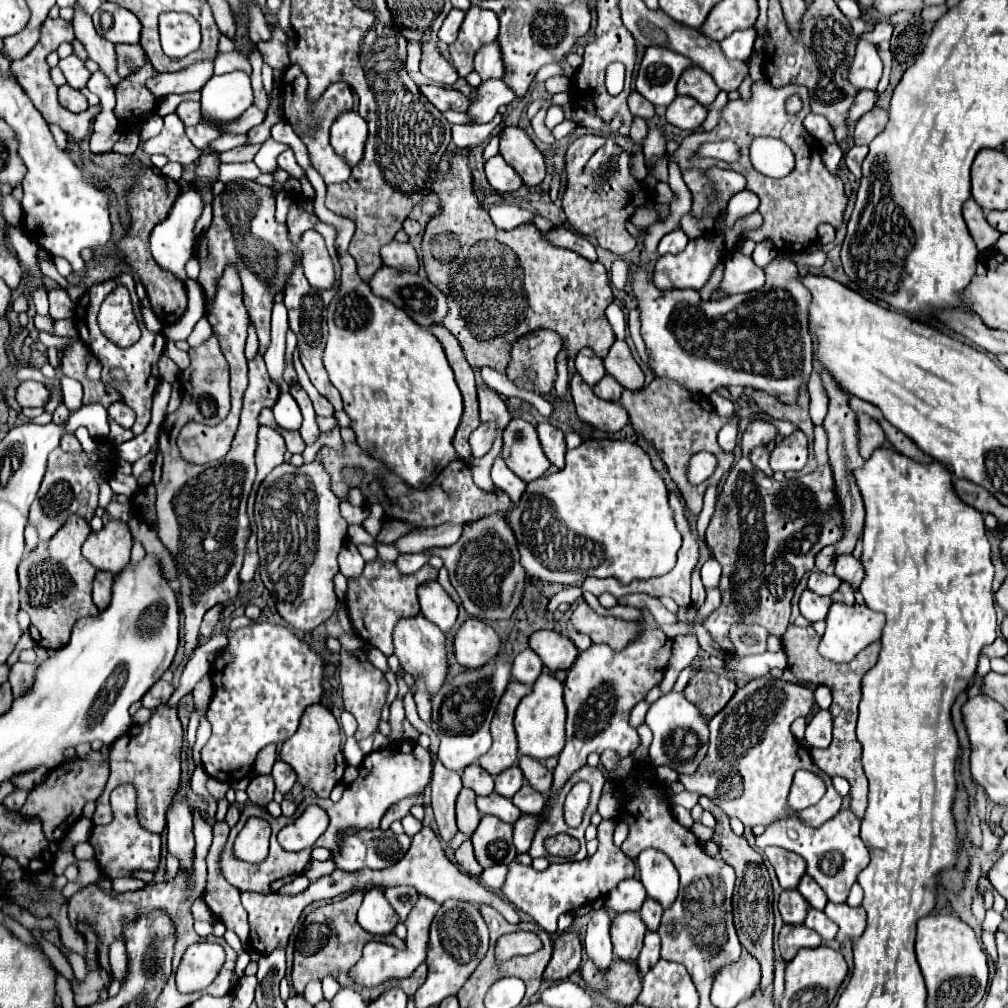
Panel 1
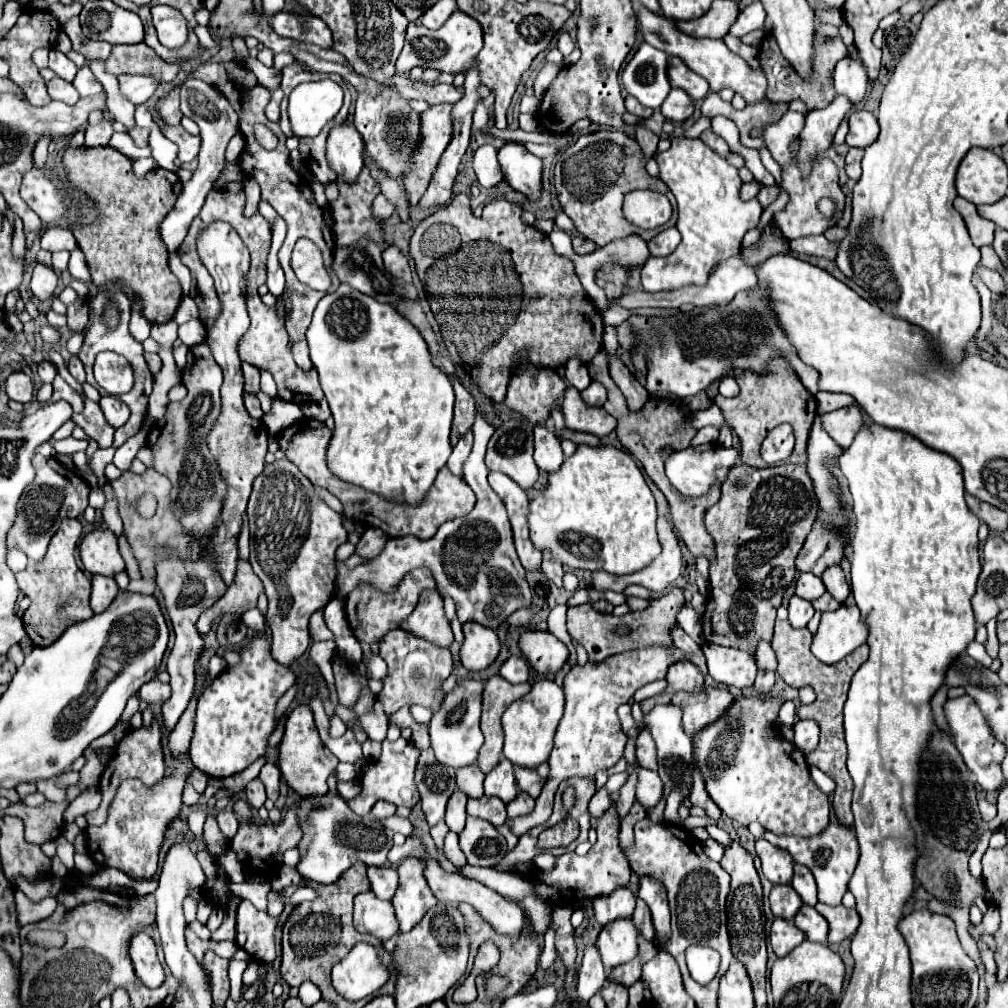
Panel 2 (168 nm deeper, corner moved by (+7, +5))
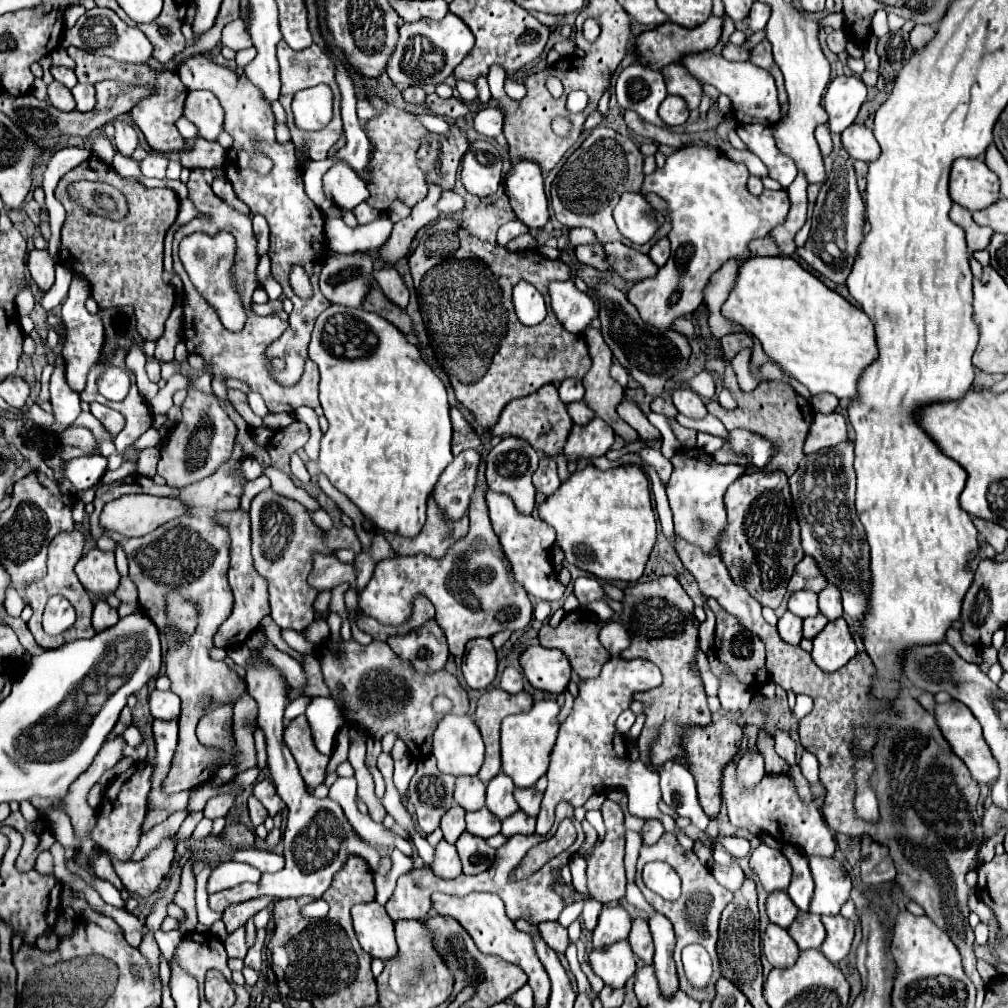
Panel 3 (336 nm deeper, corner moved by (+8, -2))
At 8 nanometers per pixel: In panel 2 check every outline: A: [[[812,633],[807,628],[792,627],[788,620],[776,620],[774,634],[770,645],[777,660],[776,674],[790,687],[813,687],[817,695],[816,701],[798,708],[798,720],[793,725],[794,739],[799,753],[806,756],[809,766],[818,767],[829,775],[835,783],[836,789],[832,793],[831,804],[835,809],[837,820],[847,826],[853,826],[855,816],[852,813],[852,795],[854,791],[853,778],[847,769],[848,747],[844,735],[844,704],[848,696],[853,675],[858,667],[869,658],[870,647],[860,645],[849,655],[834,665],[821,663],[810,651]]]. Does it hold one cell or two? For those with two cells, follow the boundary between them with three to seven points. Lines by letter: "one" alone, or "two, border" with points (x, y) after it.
A: two, border (798, 719), (813, 719), (819, 728), (819, 739), (816, 747), (805, 755)

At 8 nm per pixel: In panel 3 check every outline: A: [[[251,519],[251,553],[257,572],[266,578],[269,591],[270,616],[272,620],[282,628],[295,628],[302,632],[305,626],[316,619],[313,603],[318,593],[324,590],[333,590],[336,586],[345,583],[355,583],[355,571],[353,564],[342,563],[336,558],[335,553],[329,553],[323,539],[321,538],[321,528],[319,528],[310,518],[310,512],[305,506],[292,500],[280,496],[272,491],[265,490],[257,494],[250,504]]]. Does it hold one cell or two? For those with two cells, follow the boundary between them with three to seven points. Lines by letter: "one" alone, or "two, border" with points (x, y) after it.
A: two, border (328, 552), (316, 551), (311, 555), (311, 566), (306, 581), (319, 592)

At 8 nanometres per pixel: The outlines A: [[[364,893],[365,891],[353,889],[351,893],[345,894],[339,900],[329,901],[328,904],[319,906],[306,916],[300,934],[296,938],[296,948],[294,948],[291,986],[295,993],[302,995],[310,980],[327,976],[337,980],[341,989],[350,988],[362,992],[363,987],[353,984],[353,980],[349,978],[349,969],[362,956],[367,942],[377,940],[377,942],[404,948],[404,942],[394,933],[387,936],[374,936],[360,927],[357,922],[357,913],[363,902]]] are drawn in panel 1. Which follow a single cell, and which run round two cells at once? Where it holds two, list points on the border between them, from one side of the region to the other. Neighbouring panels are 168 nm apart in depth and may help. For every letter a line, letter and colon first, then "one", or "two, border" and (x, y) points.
A: one

